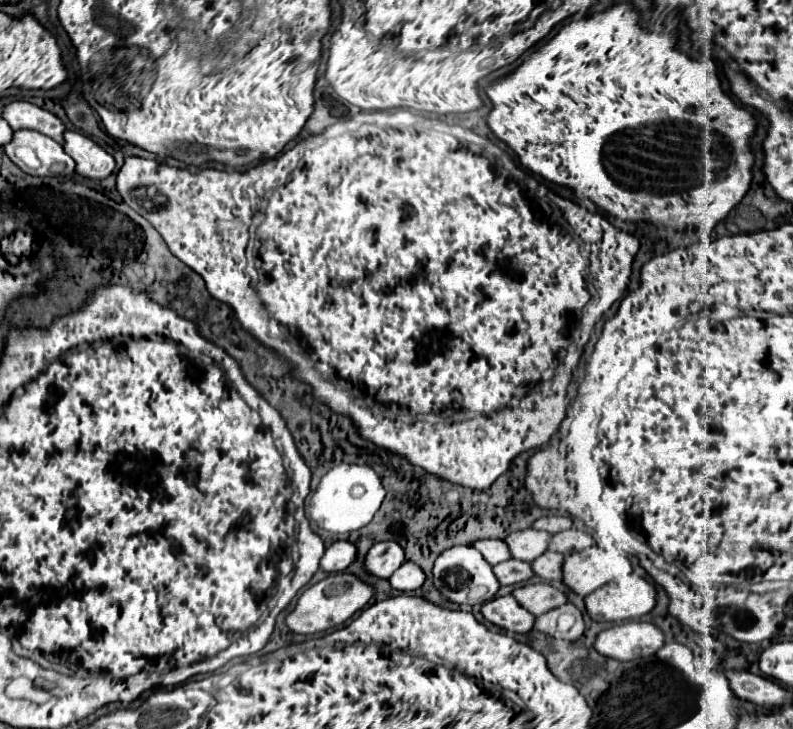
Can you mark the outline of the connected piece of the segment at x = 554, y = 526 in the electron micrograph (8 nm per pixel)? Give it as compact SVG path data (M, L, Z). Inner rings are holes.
M553 515L553 517L541 517L537 519L531 527L539 529L539 531L547 531L547 533L559 533L569 529L573 523L569 517L561 517L561 515Z

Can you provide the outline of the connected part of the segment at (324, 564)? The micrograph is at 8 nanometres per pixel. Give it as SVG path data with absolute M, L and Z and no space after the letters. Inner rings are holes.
M335 541L321 557L319 569L325 573L341 573L355 559L355 545L349 541Z

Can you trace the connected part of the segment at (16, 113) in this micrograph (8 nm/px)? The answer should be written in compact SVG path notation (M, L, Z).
M27 101L7 103L1 111L1 117L13 129L33 129L55 141L61 141L61 135L65 131L65 125L59 121L59 117Z

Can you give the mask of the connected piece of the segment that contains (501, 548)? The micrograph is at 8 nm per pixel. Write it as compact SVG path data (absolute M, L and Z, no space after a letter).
M481 539L481 541L475 541L473 547L483 555L483 559L489 565L497 565L509 559L509 551L501 539Z

